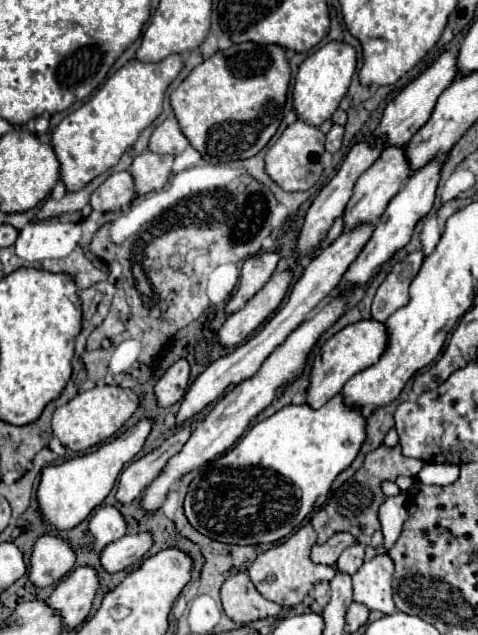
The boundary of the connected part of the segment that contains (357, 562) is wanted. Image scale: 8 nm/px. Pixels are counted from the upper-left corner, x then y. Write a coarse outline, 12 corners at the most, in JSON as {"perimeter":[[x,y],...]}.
{"perimeter":[[364,543],[348,547],[336,563],[340,573],[354,575],[364,561]]}

